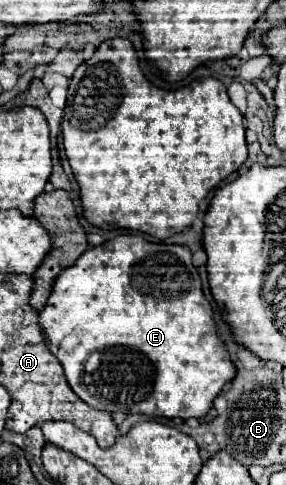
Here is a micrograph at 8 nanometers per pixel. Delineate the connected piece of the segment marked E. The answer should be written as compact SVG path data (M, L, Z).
M118 235L112 241L106 241L98 247L90 247L72 267L68 267L56 279L56 285L52 287L52 295L46 303L46 307L40 311L40 327L44 329L44 333L48 337L50 351L60 359L72 391L82 401L86 401L90 407L102 409L108 413L122 411L122 413L144 413L150 417L170 417L170 419L196 417L196 419L200 419L200 417L208 415L208 411L212 409L212 403L218 397L218 393L222 391L222 387L226 383L230 383L236 375L236 367L230 359L226 343L218 335L218 325L212 317L212 307L202 293L202 281L200 281L196 267L192 265L192 253L186 245L150 243L150 241L144 241L140 235Z

